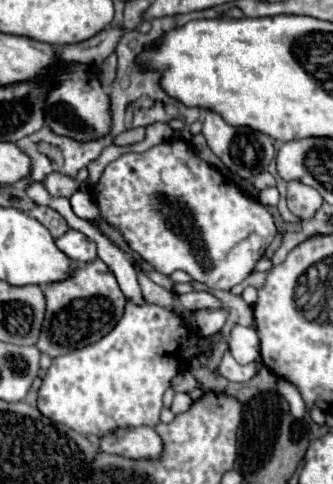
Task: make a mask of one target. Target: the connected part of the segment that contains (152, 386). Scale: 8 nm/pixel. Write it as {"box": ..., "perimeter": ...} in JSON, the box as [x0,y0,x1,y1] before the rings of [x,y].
{"box":[37,300,213,436],"perimeter":[[[127,300],[117,326],[99,342],[65,356],[53,358],[43,376],[37,408],[53,422],[87,436],[107,436],[121,428],[151,426],[161,420],[163,394],[173,378],[187,370],[189,360],[201,354],[211,356],[213,338],[199,338],[191,328],[179,322],[179,316],[159,304],[135,304]]]}

